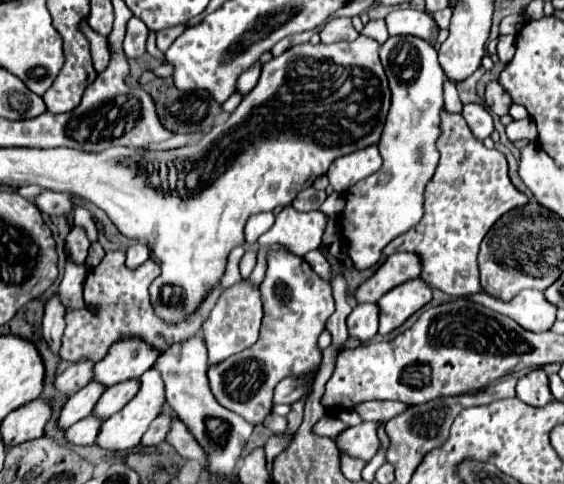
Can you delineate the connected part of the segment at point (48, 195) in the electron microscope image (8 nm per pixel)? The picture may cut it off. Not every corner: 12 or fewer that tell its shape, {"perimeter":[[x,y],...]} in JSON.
{"perimeter":[[43,191],[35,197],[39,211],[67,217],[75,205],[67,193]]}

